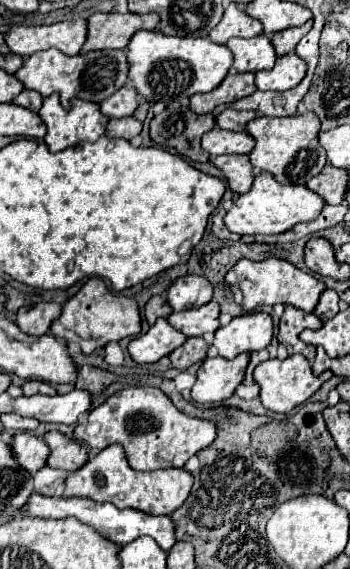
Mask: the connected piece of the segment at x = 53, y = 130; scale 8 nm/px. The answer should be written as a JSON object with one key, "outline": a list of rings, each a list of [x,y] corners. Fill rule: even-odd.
{"outline":[[[51,94],[47,98],[43,98],[43,106],[39,110],[39,116],[41,120],[45,122],[47,126],[47,134],[45,134],[45,144],[49,146],[51,152],[59,152],[63,148],[69,148],[69,146],[75,146],[83,140],[99,140],[103,134],[105,134],[105,124],[107,124],[107,116],[103,116],[99,112],[99,106],[95,102],[87,102],[87,100],[81,100],[81,98],[75,98],[71,100],[71,108],[65,110],[59,102],[59,96],[57,94]]]}

